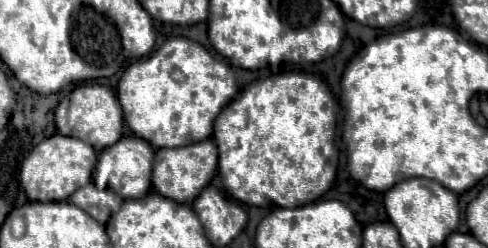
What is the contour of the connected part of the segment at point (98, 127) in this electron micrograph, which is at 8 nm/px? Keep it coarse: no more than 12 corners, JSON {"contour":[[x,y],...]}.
{"contour":[[102,84],[74,88],[56,128],[96,150],[122,136],[122,108]]}

